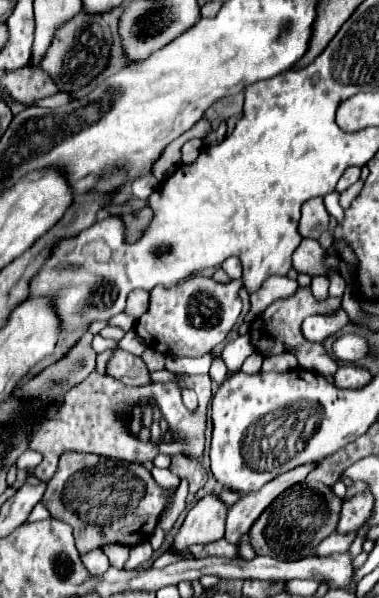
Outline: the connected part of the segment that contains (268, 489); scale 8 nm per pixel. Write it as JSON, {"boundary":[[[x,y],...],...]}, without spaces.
{"boundary":[[[304,464],[302,468],[294,468],[294,472],[284,472],[282,476],[274,478],[270,484],[262,486],[262,490],[250,496],[242,496],[232,508],[228,508],[224,538],[230,540],[230,544],[238,544],[240,538],[250,530],[250,526],[262,514],[262,510],[266,510],[272,504],[272,500],[280,496],[286,488],[302,482],[314,466],[316,464]]]}

